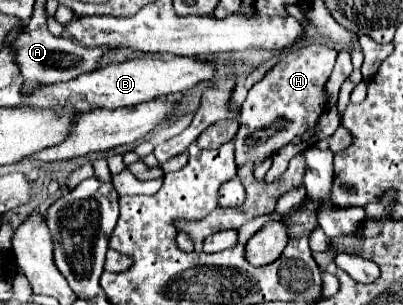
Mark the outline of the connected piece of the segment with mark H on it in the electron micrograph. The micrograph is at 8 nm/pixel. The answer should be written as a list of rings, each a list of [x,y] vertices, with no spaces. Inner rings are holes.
[[[310,45],[304,49],[294,49],[286,53],[280,63],[268,71],[268,75],[258,81],[242,103],[240,129],[234,137],[236,143],[236,165],[248,161],[260,163],[268,155],[276,153],[280,147],[290,143],[294,137],[304,135],[314,127],[324,111],[326,83],[336,61],[336,51],[324,45]]]

